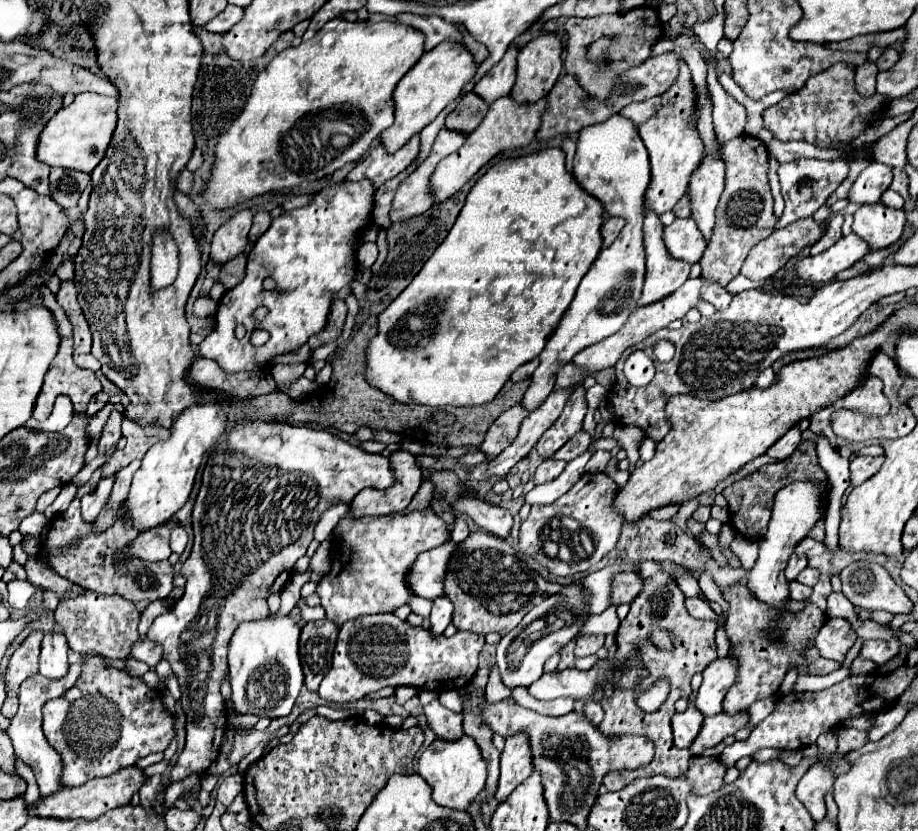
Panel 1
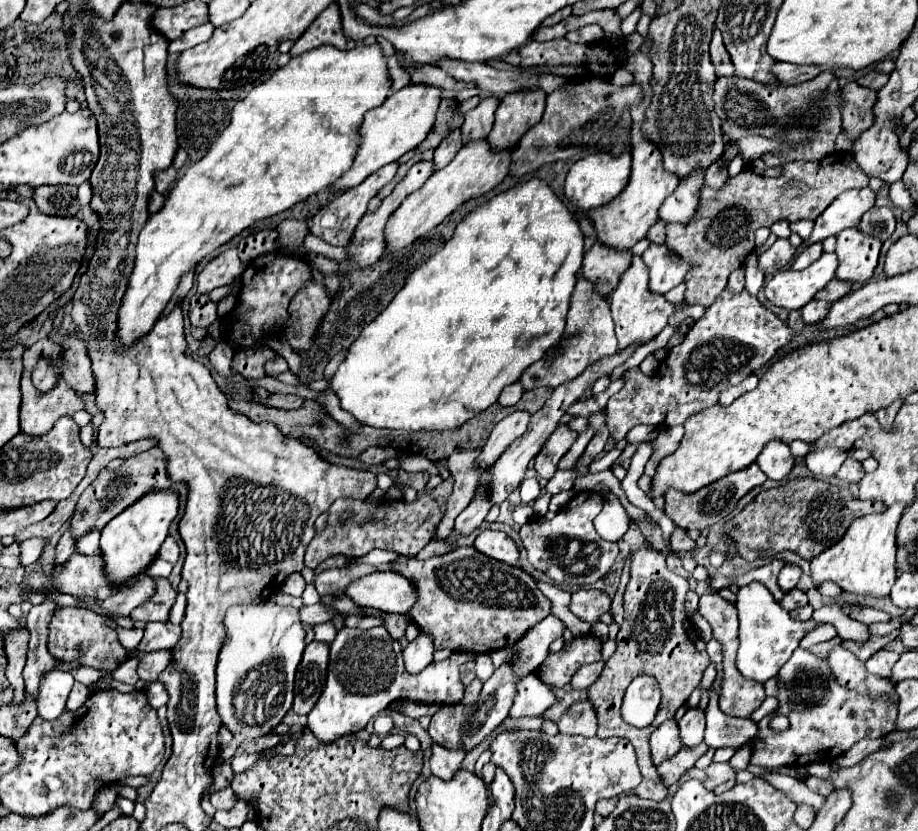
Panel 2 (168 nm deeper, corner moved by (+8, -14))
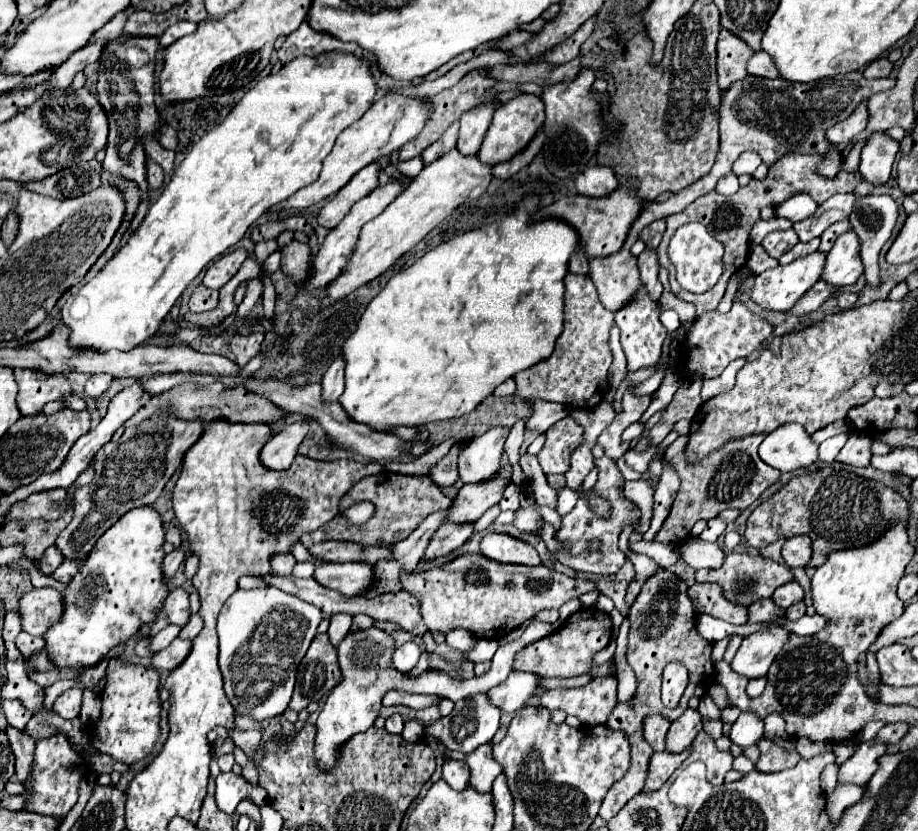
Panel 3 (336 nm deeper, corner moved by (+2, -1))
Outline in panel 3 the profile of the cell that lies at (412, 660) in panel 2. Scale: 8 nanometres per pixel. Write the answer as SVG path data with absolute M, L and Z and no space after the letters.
M406 642L400 648L396 648L392 658L392 668L398 672L410 672L420 658L420 648L414 642Z

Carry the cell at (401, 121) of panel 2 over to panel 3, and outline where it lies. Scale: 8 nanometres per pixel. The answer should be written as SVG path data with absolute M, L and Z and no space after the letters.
M386 94L386 96L378 98L366 110L366 114L358 122L354 122L354 126L348 126L336 138L336 144L334 144L332 152L322 162L320 178L314 184L298 190L298 194L292 194L290 198L286 198L284 202L280 202L278 206L274 206L270 210L272 212L278 212L278 210L304 210L304 208L310 208L310 206L322 202L324 198L334 196L342 186L348 184L348 180L358 170L362 170L364 166L368 166L370 162L374 162L380 156L392 154L402 144L414 140L422 132L422 126L426 124L428 116L430 116L430 104L420 102L418 98L404 98L404 96L398 96L398 94Z

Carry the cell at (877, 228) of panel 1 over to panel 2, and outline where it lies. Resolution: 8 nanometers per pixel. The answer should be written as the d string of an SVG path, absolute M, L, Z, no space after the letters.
M856 227L844 229L836 243L836 255L840 261L836 277L842 281L866 283L878 265L880 249L882 241L874 235L868 235Z

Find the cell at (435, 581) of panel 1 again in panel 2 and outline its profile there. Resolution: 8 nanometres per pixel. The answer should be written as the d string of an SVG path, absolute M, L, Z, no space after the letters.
M388 571L388 573L370 573L350 583L346 595L356 601L360 607L376 607L386 613L408 615L408 611L418 601L416 585L412 579Z

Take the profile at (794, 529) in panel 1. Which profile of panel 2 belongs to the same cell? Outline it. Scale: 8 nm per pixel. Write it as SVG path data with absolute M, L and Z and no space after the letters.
M754 581L738 589L736 609L738 609L738 619L740 619L740 647L738 647L736 667L742 671L744 677L760 681L760 683L768 681L780 671L780 667L790 659L792 651L798 647L800 639L808 631L812 631L814 627L820 627L820 623L816 623L814 619L810 621L792 619L788 611L782 609L782 605L760 581Z

